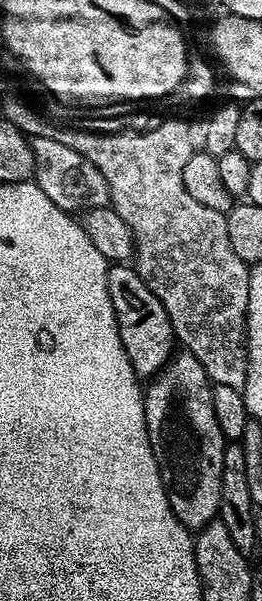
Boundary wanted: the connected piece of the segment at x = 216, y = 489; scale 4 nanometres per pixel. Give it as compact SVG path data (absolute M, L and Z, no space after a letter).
M188 351L173 354L163 371L144 391L146 429L158 461L160 476L168 488L168 500L182 525L195 533L220 513L222 457L226 440L214 417L214 384L206 369Z

